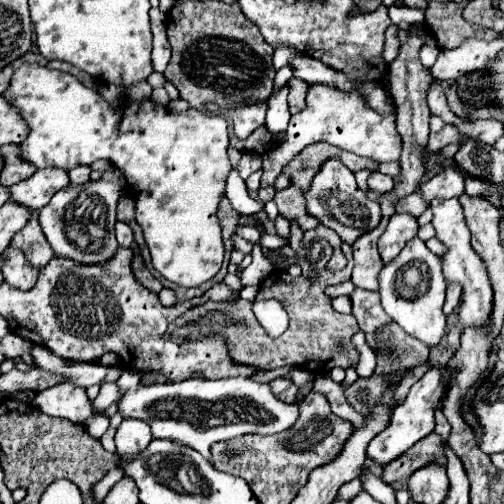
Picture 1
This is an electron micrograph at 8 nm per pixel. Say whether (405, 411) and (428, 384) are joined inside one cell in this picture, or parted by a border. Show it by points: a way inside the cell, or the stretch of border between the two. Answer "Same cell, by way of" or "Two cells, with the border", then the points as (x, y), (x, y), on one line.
Same cell, by way of (417, 397)

